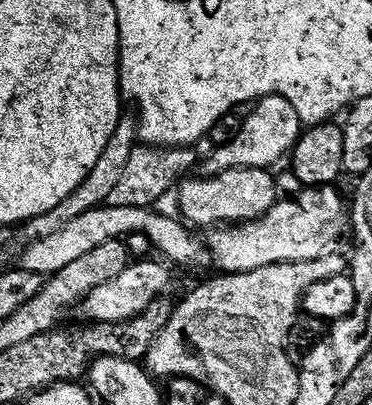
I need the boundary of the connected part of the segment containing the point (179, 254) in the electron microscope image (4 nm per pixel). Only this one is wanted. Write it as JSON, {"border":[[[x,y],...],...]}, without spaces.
{"border":[[[103,204],[99,209],[86,211],[86,215],[78,215],[78,219],[68,224],[58,235],[50,235],[41,241],[31,242],[24,253],[22,267],[31,273],[51,275],[62,271],[62,267],[70,267],[70,263],[82,259],[82,255],[90,255],[90,251],[98,251],[104,243],[124,241],[135,233],[141,233],[156,249],[161,249],[176,265],[208,265],[210,254],[205,242],[195,237],[193,230],[183,220],[163,217],[152,209],[140,207],[118,207]]]}

